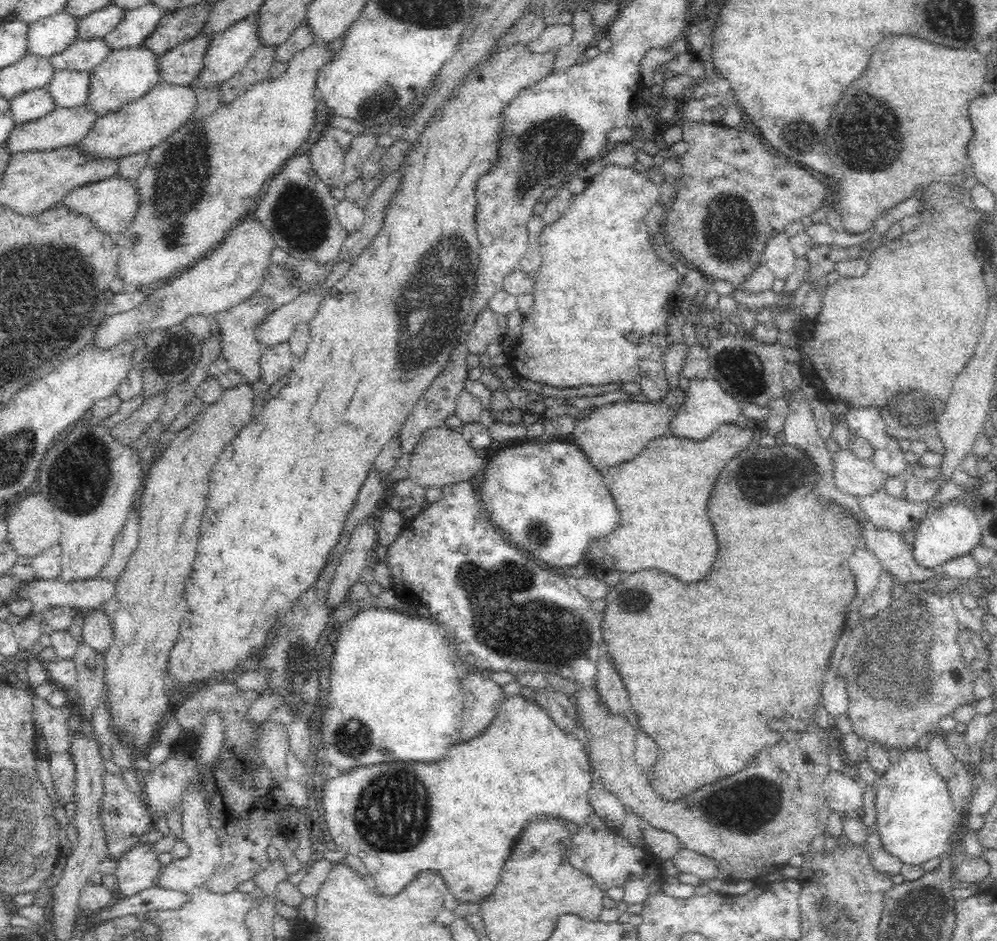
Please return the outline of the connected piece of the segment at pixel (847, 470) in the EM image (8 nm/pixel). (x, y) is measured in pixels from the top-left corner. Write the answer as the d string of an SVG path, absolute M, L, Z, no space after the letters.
M839 450L833 465L835 485L846 494L864 498L882 489L890 475L878 470L871 460L858 458L851 450Z

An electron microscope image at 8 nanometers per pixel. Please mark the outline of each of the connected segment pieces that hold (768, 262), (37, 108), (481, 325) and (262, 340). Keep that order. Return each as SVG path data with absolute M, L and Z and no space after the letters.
M782 229L772 233L766 239L763 250L762 262L776 279L785 280L786 276L792 274L796 258L788 232Z
M48 86L30 89L12 97L12 109L14 109L16 124L46 116L56 107L56 98Z
M490 307L478 312L476 324L468 332L464 346L467 351L474 354L486 352L486 347L496 339L499 334L497 314Z
M326 292L320 295L298 295L292 302L266 314L252 326L255 344L265 348L286 342L292 337L296 324L308 322L312 318L316 305L322 300L322 296L326 296Z

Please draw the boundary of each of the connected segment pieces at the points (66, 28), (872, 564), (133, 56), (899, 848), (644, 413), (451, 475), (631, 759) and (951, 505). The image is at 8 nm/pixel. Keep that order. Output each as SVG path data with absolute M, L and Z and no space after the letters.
M68 9L59 10L30 24L30 53L52 57L74 44L79 35L80 17Z
M864 545L857 548L849 558L850 567L856 575L856 583L858 583L858 597L862 600L868 591L873 589L874 583L877 581L879 572L882 570L881 562L876 553Z
M144 43L133 47L115 48L110 52L104 63L92 71L88 103L98 109L98 116L139 99L147 90L154 88L162 81L163 68L161 68L160 56L160 53L156 53L152 47Z
M918 748L904 752L900 761L874 784L876 791L878 833L884 850L902 861L902 865L920 866L932 858L942 857L958 820L950 793L930 763L926 751Z
M669 389L662 400L654 402L618 402L600 405L580 420L566 437L585 456L587 461L600 472L618 462L626 462L636 456L645 444L653 438L666 435L673 412L680 406L684 393L681 390Z
M446 426L427 428L420 433L419 439L409 454L408 478L423 486L443 487L455 482L469 482L480 476L485 460L478 456L462 435L462 430Z
M595 680L574 683L575 689L567 695L567 699L574 703L574 729L584 736L583 746L588 754L594 779L600 780L601 785L618 798L626 809L650 824L674 833L680 847L704 853L704 856L715 863L718 877L739 882L781 871L789 864L792 856L806 854L813 836L825 834L828 816L831 814L830 809L824 805L823 789L824 782L831 774L829 756L832 749L829 746L829 730L824 731L815 723L809 724L803 732L792 733L786 730L780 740L764 748L756 762L748 768L728 778L720 778L714 784L705 784L678 800L663 800L654 790L652 775L645 773L635 760L632 734L634 726L628 722L626 712L612 711L612 707L604 703Z
M949 502L940 506L938 511L924 517L920 526L917 526L914 549L911 550L913 562L920 568L938 569L948 560L956 558L972 550L980 544L981 528L976 515L971 511L970 504Z

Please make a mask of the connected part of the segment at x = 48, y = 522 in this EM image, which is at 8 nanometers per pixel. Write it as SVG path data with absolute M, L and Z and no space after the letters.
M34 494L14 504L14 512L10 510L8 518L7 542L17 552L17 556L33 557L43 550L59 543L61 538L61 525L57 522L55 514L52 512L51 504L42 496Z

